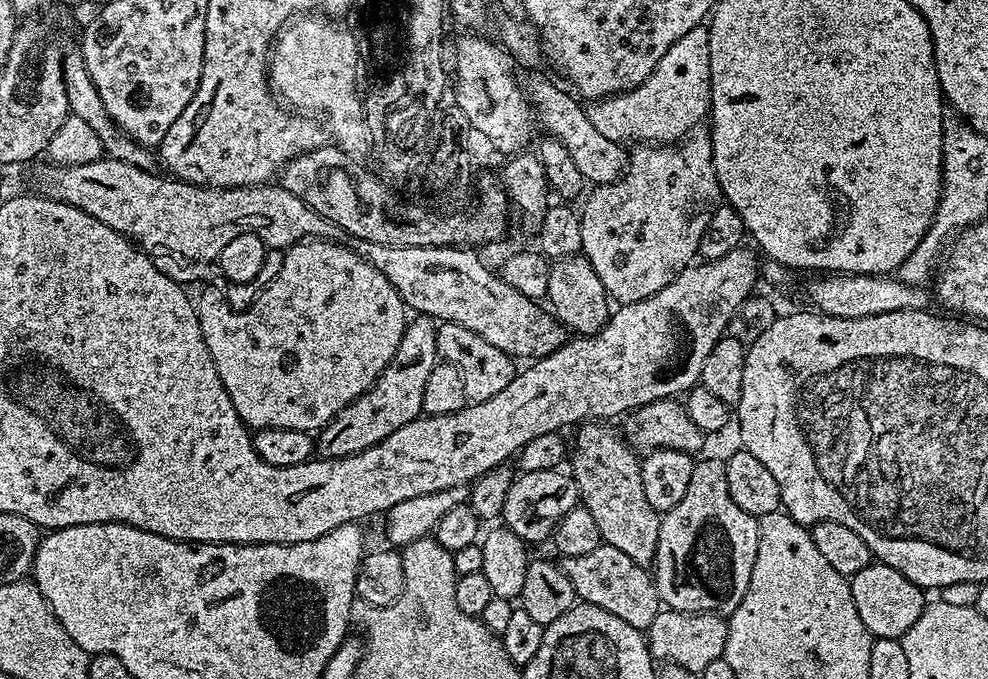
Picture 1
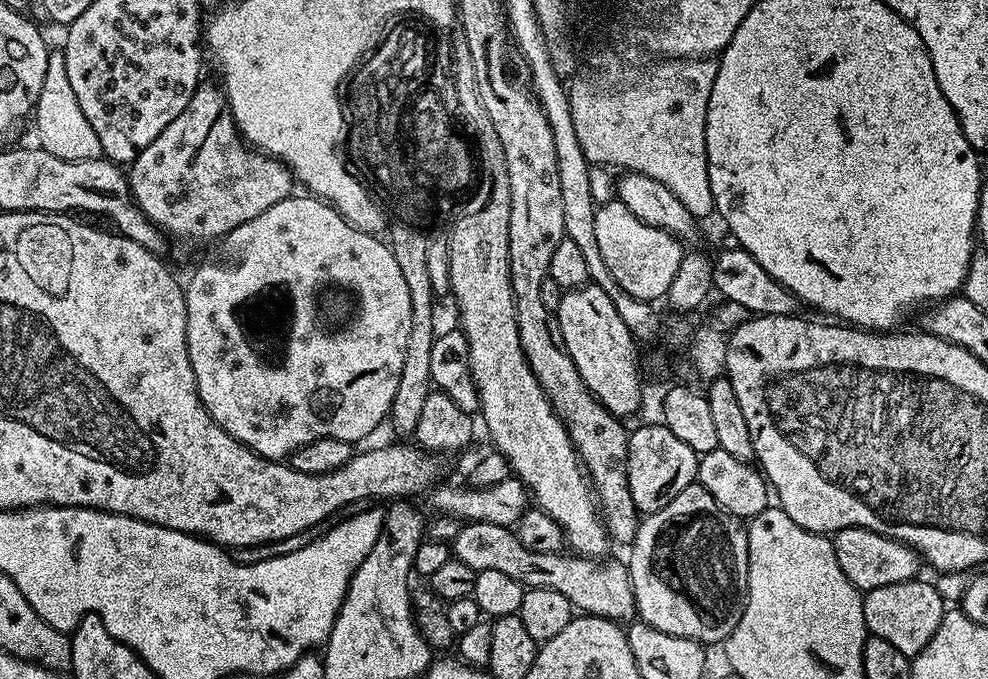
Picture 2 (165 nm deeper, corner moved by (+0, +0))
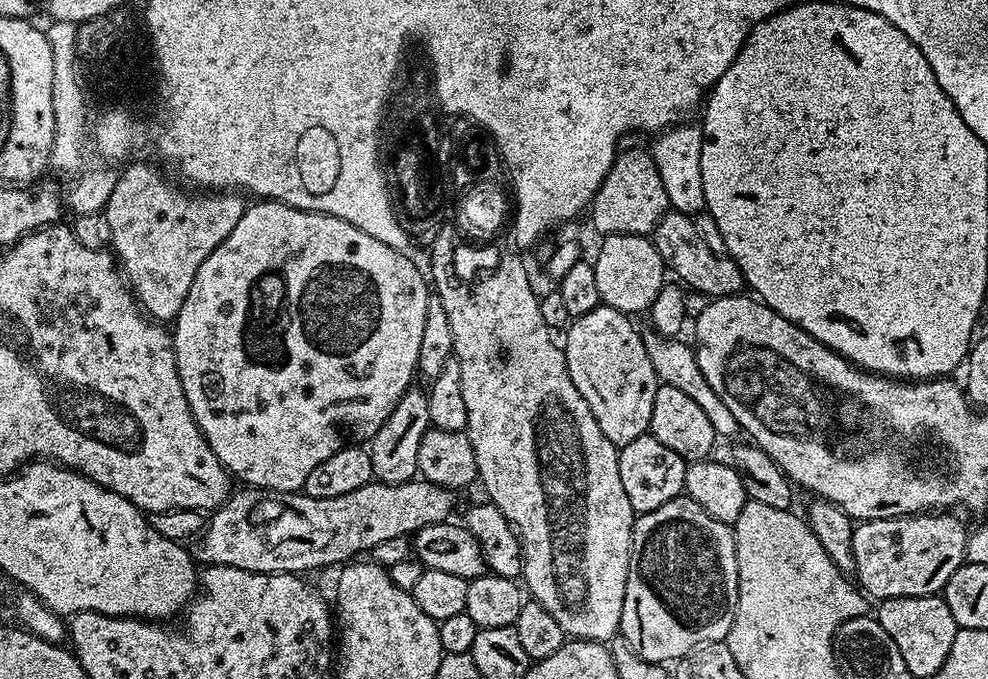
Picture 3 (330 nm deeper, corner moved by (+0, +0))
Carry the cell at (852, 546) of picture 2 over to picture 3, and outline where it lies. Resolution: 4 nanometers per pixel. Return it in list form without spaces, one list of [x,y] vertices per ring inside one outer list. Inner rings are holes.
[[[921,514],[895,516],[885,520],[866,520],[852,530],[854,580],[873,601],[911,596],[934,596],[943,593],[946,582],[954,570],[965,563],[964,551],[970,532],[956,514]]]

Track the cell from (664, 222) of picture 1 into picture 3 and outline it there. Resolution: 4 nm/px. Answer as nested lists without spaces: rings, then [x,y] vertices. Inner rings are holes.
[[[614,233],[605,235],[600,242],[600,249],[592,264],[600,304],[625,314],[647,313],[666,283],[664,263],[651,239],[647,235]]]

